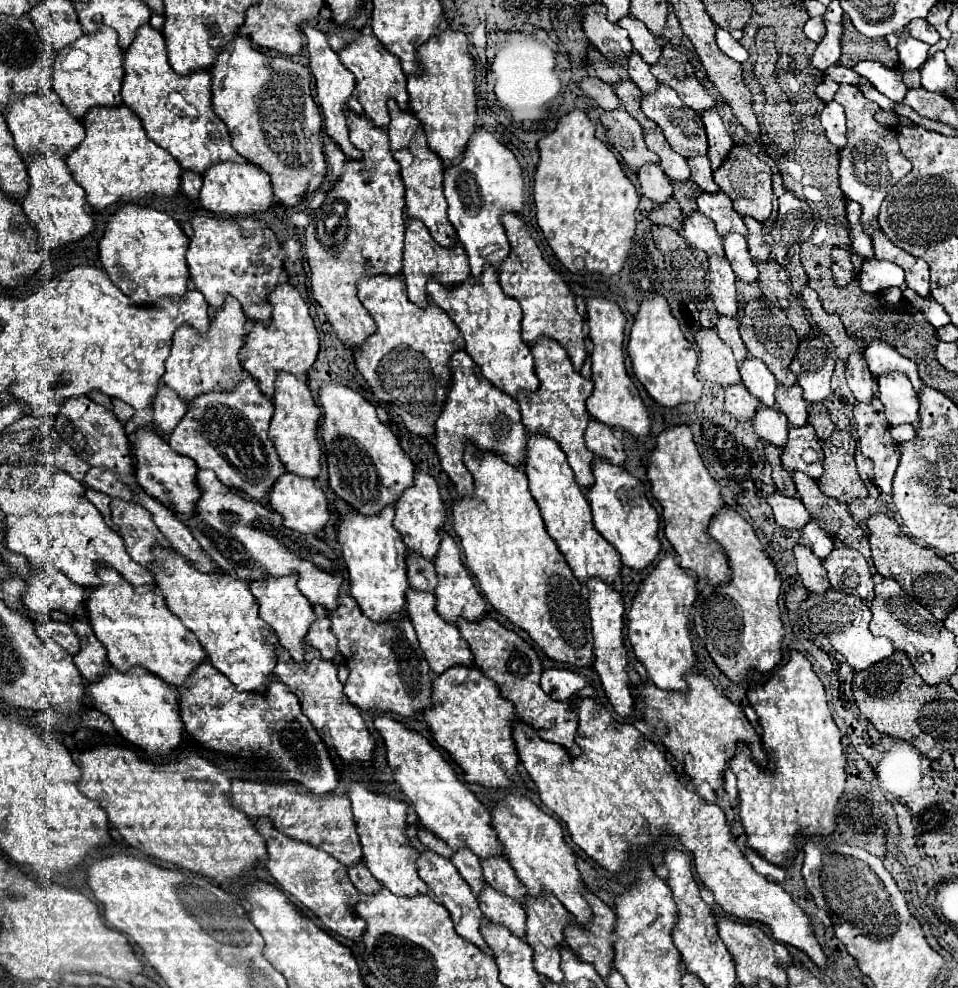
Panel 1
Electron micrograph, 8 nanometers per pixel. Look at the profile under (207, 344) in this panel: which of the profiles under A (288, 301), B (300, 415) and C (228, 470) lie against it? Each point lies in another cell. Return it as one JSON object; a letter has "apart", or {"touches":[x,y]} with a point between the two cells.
{"A":{"touches":[241,348]},"B":"apart","C":{"touches":[218,389]}}

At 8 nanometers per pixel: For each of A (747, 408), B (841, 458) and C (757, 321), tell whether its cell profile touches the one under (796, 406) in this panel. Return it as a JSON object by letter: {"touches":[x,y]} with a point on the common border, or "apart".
{"A":"apart","B":"apart","C":{"touches":[786,385]}}

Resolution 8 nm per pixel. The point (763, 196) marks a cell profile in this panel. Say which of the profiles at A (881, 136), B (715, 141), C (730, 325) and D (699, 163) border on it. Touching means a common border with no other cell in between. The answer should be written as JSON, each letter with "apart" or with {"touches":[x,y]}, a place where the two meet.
{"A":"apart","B":{"touches":[726,159]},"C":"apart","D":{"touches":[715,181]}}

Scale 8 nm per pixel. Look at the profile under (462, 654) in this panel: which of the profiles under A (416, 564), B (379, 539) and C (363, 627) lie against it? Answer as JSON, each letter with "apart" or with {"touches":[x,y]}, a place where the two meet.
{"A":{"touches":[421,590]},"B":{"touches":[405,600]},"C":{"touches":[419,644]}}

